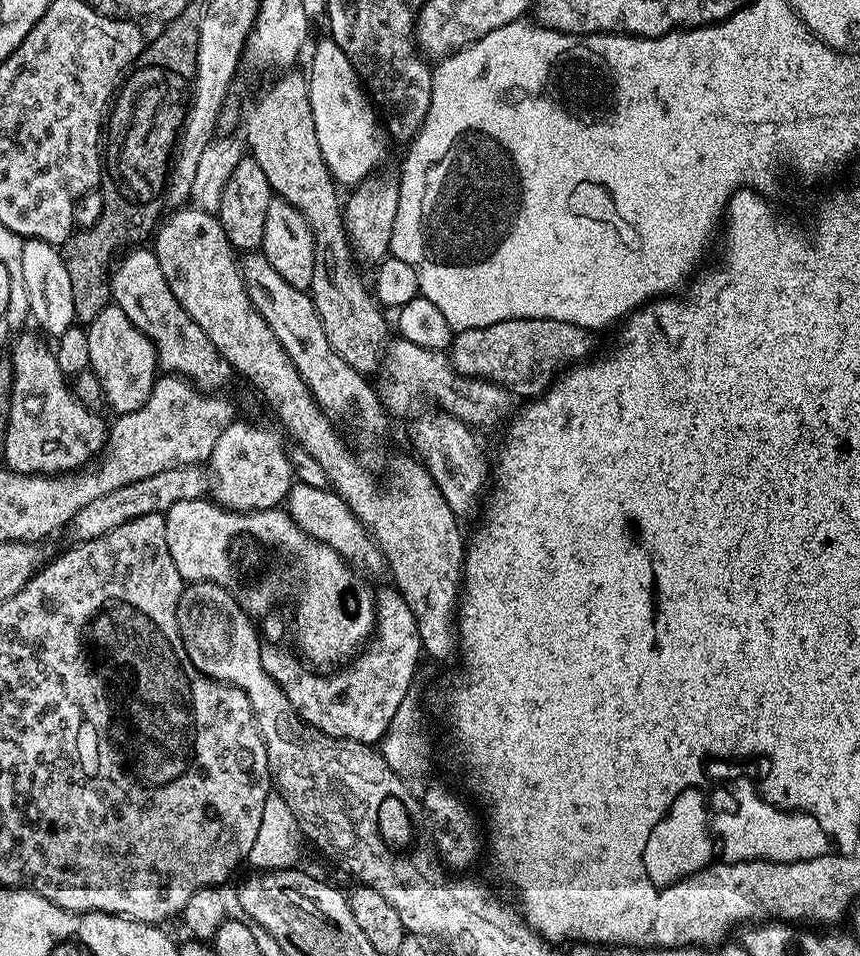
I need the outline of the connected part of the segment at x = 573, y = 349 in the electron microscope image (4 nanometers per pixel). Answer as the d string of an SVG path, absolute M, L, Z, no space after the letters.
M546 318L503 320L455 333L451 337L450 359L456 371L464 376L488 380L517 397L539 398L561 373L593 355L592 336L589 329L579 328L570 322L554 322Z

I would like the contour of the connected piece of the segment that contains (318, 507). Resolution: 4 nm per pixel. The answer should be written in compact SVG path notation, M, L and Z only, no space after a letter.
M293 483L286 499L286 511L294 523L311 536L318 544L330 546L339 556L349 562L357 560L360 564L369 564L372 568L385 567L384 554L376 539L368 532L368 527L350 510L350 506L331 487L319 488Z

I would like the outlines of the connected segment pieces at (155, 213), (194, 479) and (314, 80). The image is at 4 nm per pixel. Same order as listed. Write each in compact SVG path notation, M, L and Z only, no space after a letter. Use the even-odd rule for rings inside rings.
M110 145L102 148L102 179L98 191L102 194L102 218L94 226L73 231L72 237L62 245L66 274L70 274L70 290L74 294L74 314L81 325L87 326L112 304L112 281L110 269L122 250L140 246L153 235L165 207L165 188L158 188L148 200L132 200L122 192L114 178L110 162ZM157 219L157 220L156 220ZM128 244L128 245L127 245Z
M201 465L174 466L174 470L162 470L162 474L142 478L142 482L130 482L130 486L122 486L118 490L110 490L110 494L102 494L102 498L94 498L94 502L78 510L70 523L70 531L76 535L77 541L102 538L102 534L110 534L110 530L122 526L122 522L142 518L142 514L163 514L174 506L174 502L201 499L209 488L209 473Z
M324 38L317 42L316 49L312 52L312 76L310 72L307 82L308 97L314 114L314 130L318 134L318 146L322 150L322 158L326 162L333 180L340 186L344 186L344 184L355 186L360 181L367 180L379 169L376 167L387 158L390 137L360 75L354 70L350 58L346 58L346 54L342 54L342 46L338 46L338 42L334 42L330 38Z

